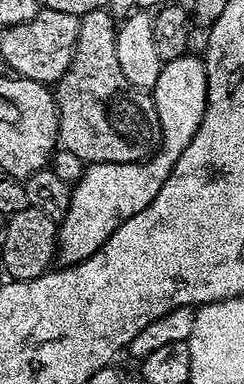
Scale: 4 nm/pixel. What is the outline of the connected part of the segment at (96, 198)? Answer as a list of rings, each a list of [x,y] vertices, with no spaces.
[[[192,55],[163,61],[158,82],[154,82],[150,90],[158,110],[160,147],[148,159],[138,162],[89,164],[75,183],[70,210],[66,210],[64,219],[58,224],[58,260],[61,265],[77,264],[90,258],[90,254],[98,251],[122,222],[146,210],[146,206],[158,198],[158,190],[162,190],[166,178],[170,178],[170,170],[174,170],[178,158],[182,158],[182,150],[186,150],[194,134],[198,134],[208,101],[208,79],[203,59]]]

